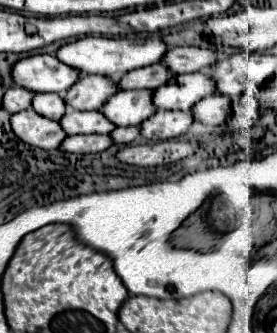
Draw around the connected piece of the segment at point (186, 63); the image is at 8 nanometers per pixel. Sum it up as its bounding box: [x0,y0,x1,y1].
[160,47,218,75]

